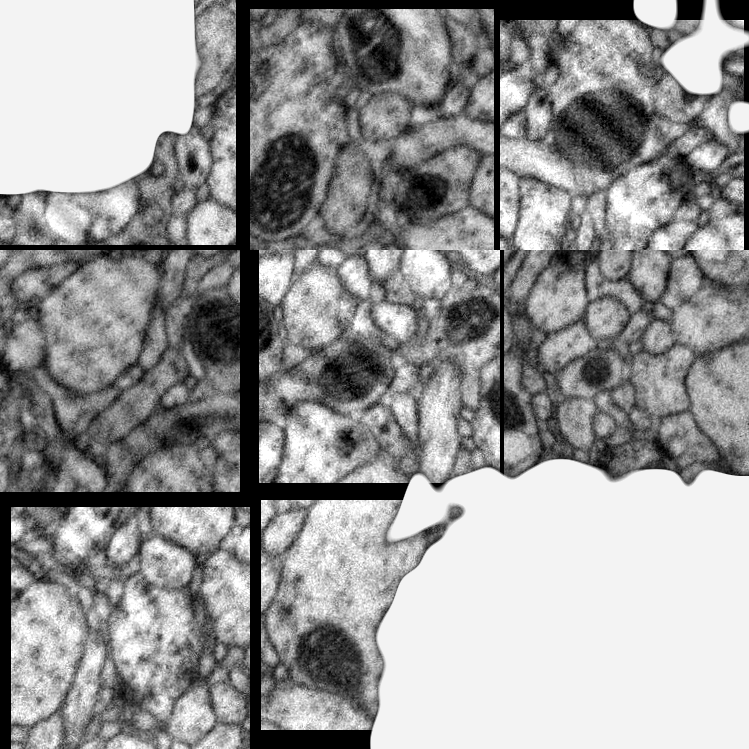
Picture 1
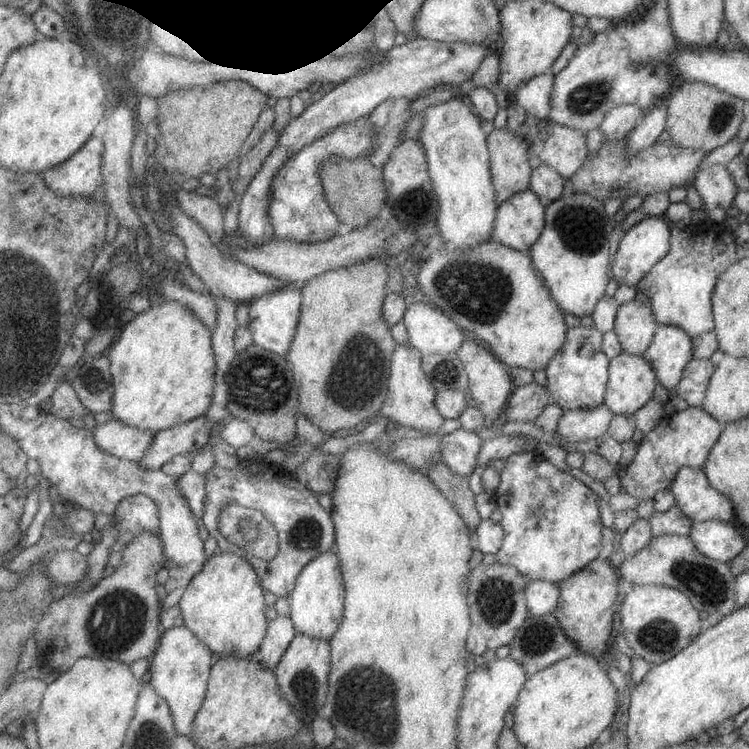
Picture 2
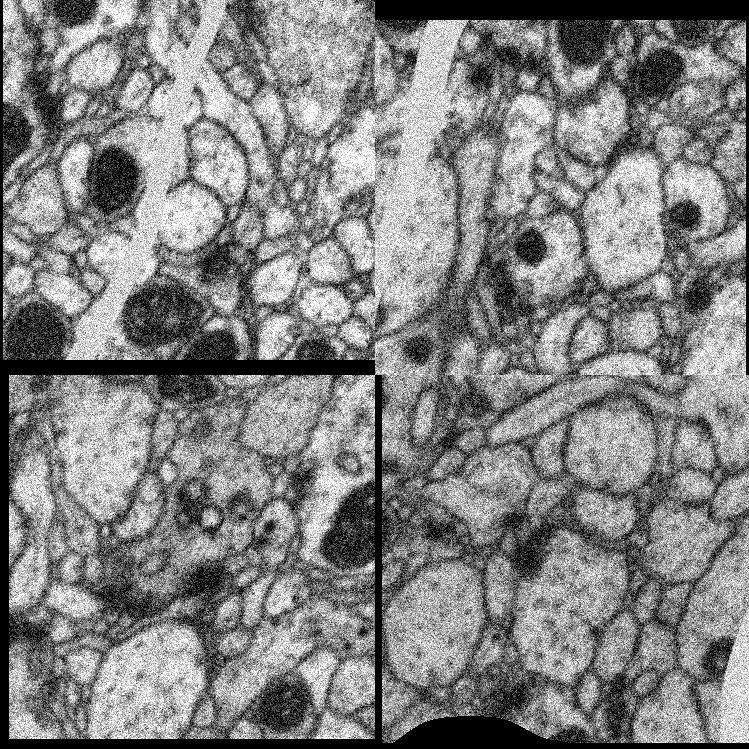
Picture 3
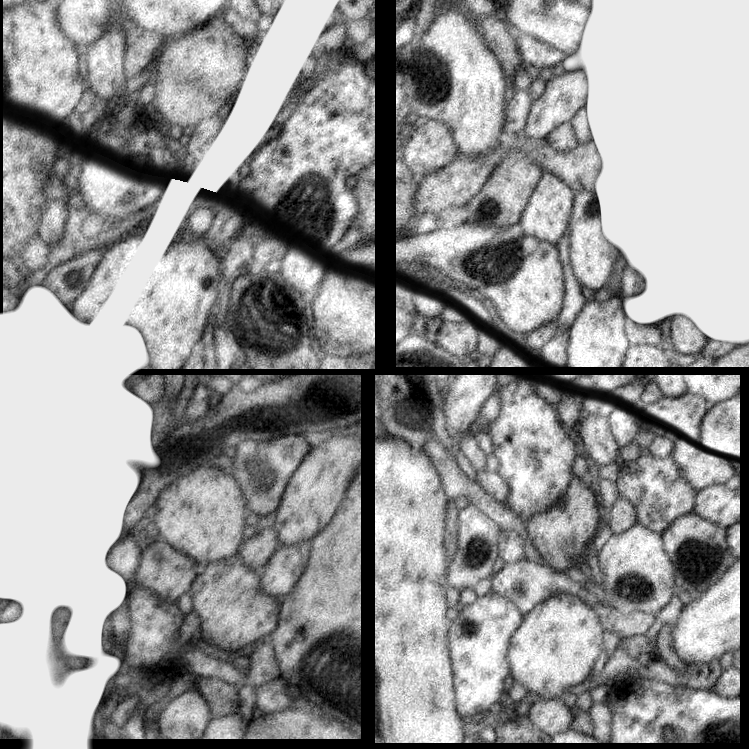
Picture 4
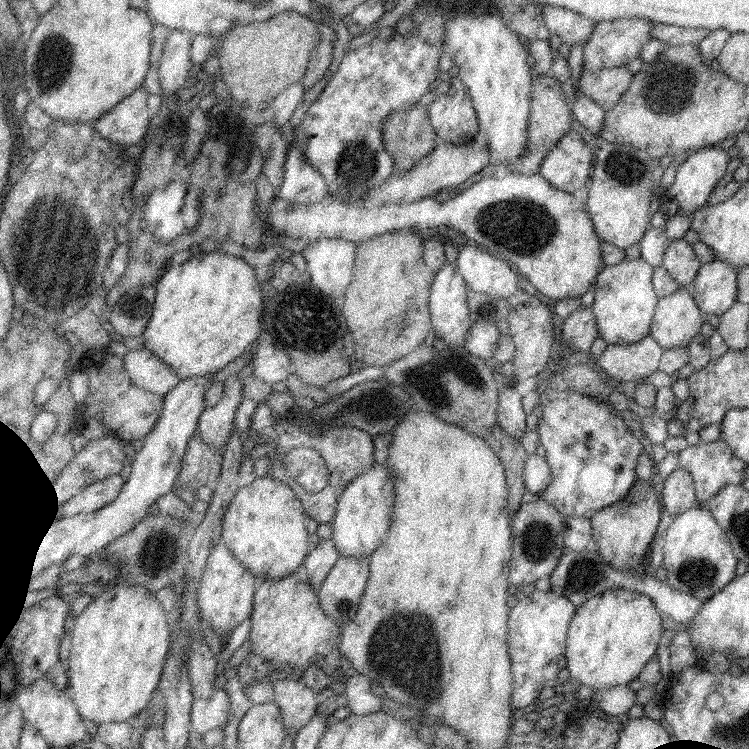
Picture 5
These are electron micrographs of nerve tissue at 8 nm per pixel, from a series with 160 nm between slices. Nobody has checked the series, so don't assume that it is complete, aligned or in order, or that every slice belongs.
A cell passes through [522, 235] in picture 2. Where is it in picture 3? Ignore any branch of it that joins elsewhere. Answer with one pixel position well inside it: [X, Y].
[220, 164]

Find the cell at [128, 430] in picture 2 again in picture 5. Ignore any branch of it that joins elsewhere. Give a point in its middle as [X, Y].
[146, 370]

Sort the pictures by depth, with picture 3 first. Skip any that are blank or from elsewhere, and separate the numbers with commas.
3, 1, 4, 5, 2

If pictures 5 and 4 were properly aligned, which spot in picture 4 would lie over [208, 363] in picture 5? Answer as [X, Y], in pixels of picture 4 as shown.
[171, 356]

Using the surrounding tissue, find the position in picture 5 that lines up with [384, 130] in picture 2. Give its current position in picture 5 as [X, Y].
[437, 66]

